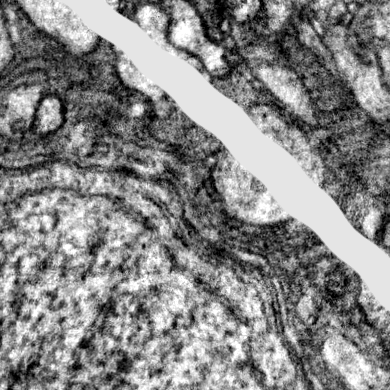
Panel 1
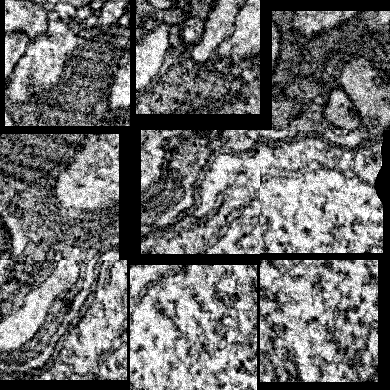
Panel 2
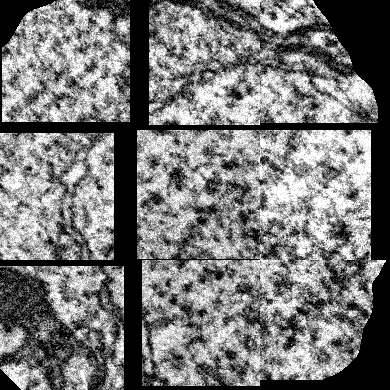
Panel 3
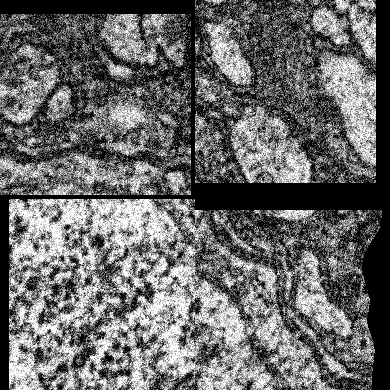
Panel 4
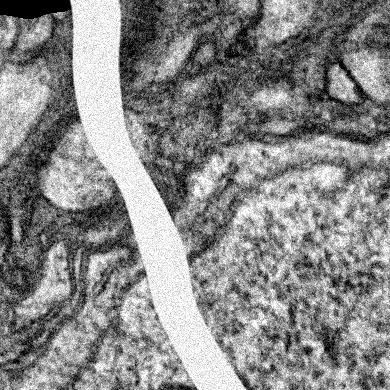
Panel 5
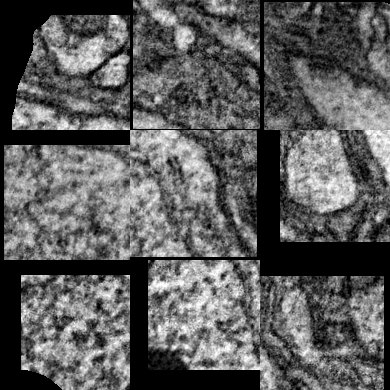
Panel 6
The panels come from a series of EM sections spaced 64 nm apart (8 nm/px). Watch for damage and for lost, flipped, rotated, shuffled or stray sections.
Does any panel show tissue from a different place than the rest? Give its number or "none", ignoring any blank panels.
3

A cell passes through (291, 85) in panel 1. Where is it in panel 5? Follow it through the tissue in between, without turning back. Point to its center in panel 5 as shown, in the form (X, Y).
(178, 50)

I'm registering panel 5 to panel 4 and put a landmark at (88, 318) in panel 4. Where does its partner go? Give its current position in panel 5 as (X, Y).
(322, 312)

